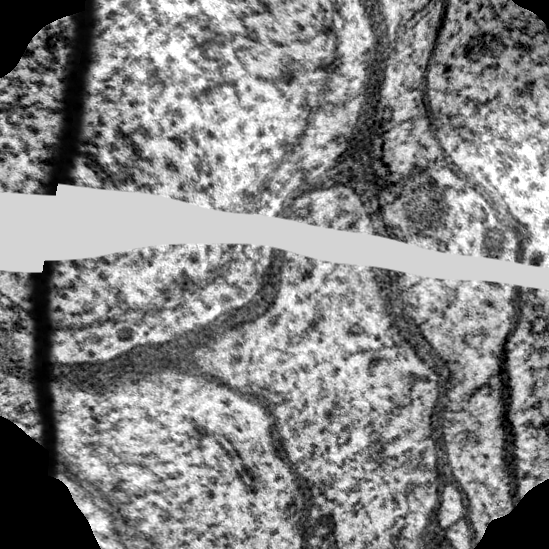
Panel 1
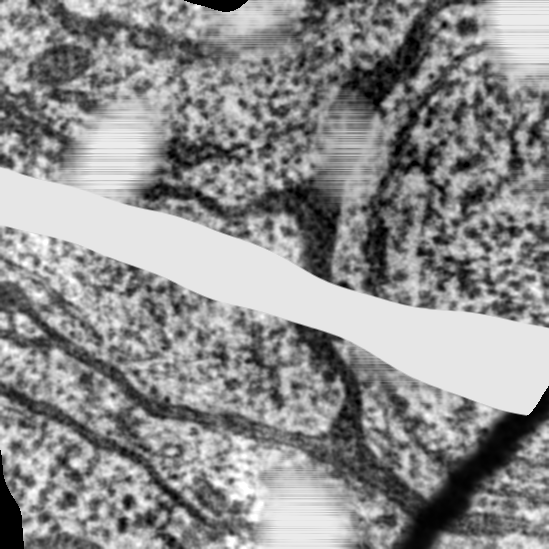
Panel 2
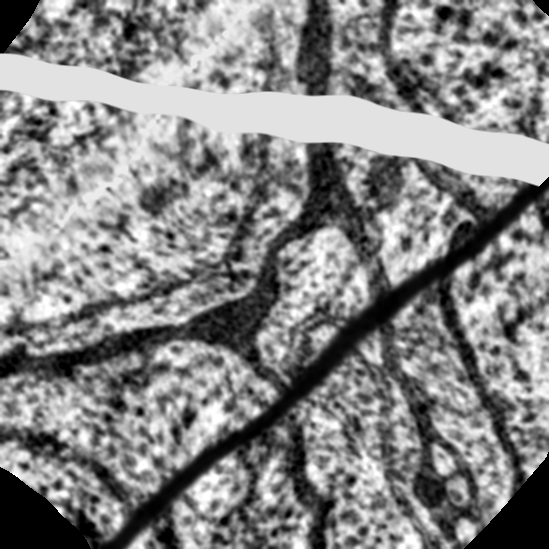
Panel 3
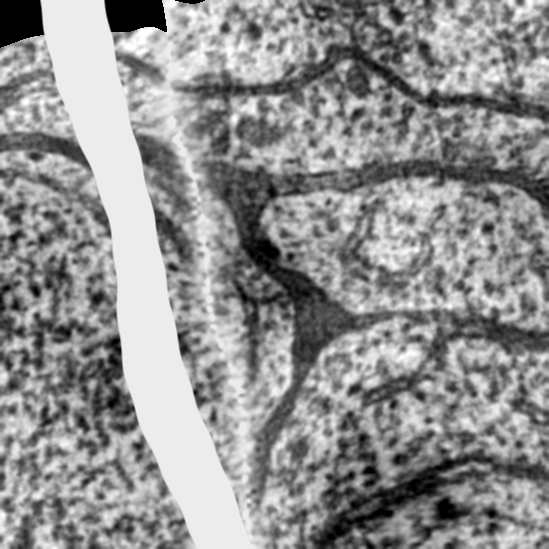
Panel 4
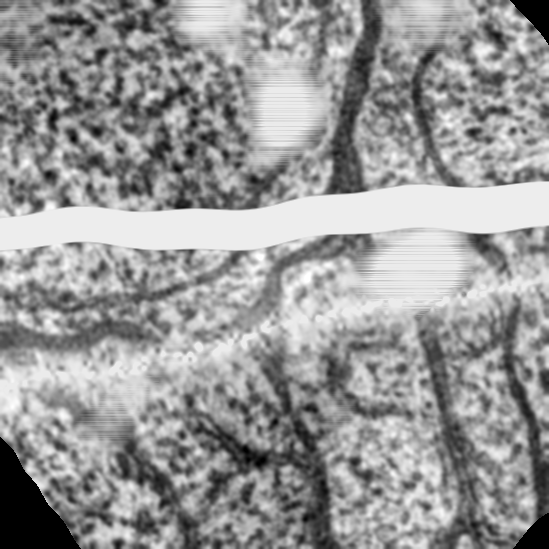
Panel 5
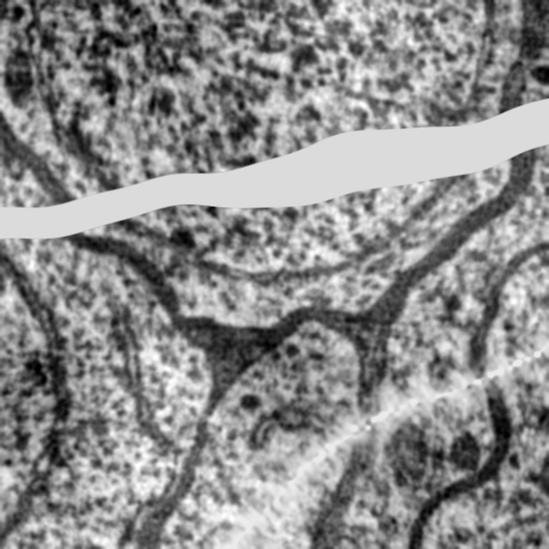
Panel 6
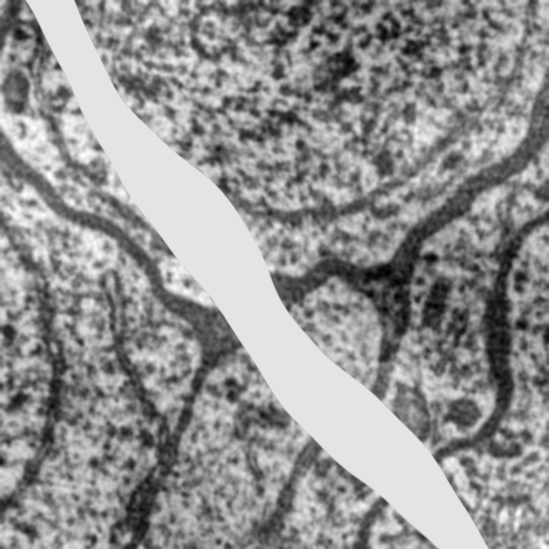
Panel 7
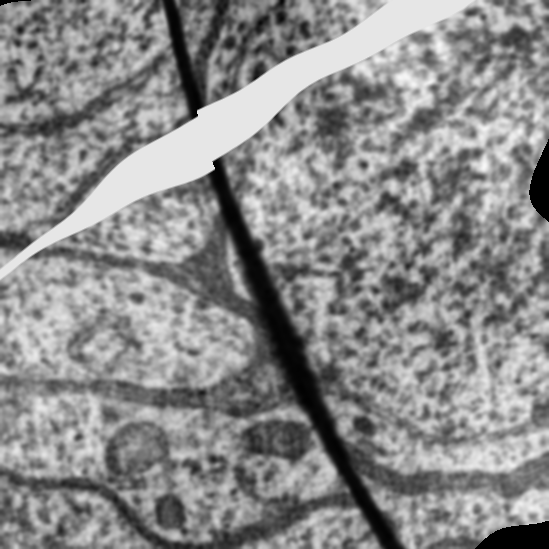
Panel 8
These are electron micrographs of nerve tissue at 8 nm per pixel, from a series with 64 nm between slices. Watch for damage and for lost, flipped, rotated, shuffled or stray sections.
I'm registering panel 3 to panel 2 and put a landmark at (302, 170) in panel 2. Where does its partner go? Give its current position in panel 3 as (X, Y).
(199, 359)

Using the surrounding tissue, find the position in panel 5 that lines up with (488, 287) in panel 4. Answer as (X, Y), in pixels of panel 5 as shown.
(350, 488)

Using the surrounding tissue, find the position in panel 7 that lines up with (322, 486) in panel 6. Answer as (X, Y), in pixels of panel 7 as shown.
(265, 497)

